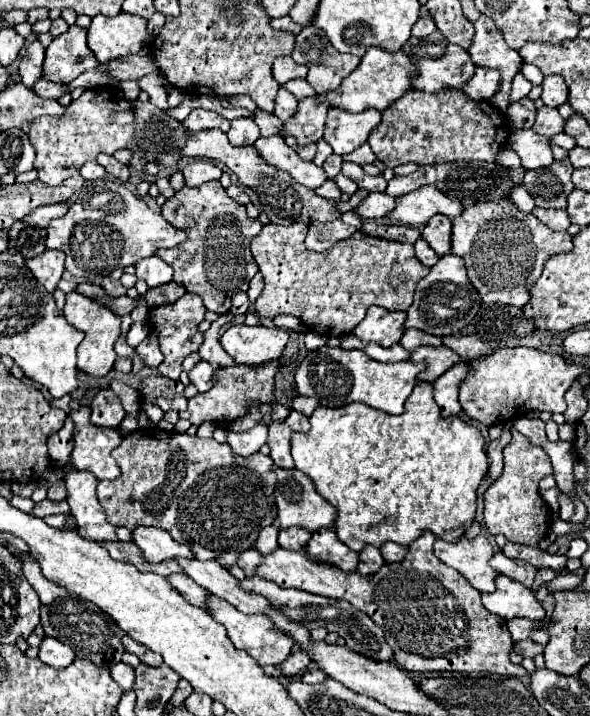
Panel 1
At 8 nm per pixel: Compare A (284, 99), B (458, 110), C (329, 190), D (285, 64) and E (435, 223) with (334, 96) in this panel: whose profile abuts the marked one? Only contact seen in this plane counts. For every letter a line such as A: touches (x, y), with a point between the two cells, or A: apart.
A: apart
B: touches (396, 99)
C: apart
D: apart
E: apart

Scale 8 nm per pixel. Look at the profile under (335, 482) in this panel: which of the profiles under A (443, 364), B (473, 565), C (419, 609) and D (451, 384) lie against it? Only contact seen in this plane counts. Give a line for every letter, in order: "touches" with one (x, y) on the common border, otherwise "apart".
A: touches (426, 380)
B: touches (449, 541)
C: touches (420, 535)
D: touches (439, 405)

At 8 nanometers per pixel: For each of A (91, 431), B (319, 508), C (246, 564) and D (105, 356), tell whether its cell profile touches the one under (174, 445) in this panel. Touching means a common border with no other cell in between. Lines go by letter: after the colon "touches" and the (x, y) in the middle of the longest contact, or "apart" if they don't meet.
A: touches (115, 462)
B: touches (274, 495)
C: touches (246, 550)
D: apart

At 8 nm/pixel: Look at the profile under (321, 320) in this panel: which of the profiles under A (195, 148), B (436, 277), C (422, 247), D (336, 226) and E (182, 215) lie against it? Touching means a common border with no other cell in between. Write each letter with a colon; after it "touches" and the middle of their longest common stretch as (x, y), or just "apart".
A: touches (290, 225)
B: touches (416, 286)
C: touches (418, 258)
D: touches (324, 250)
E: touches (251, 251)

